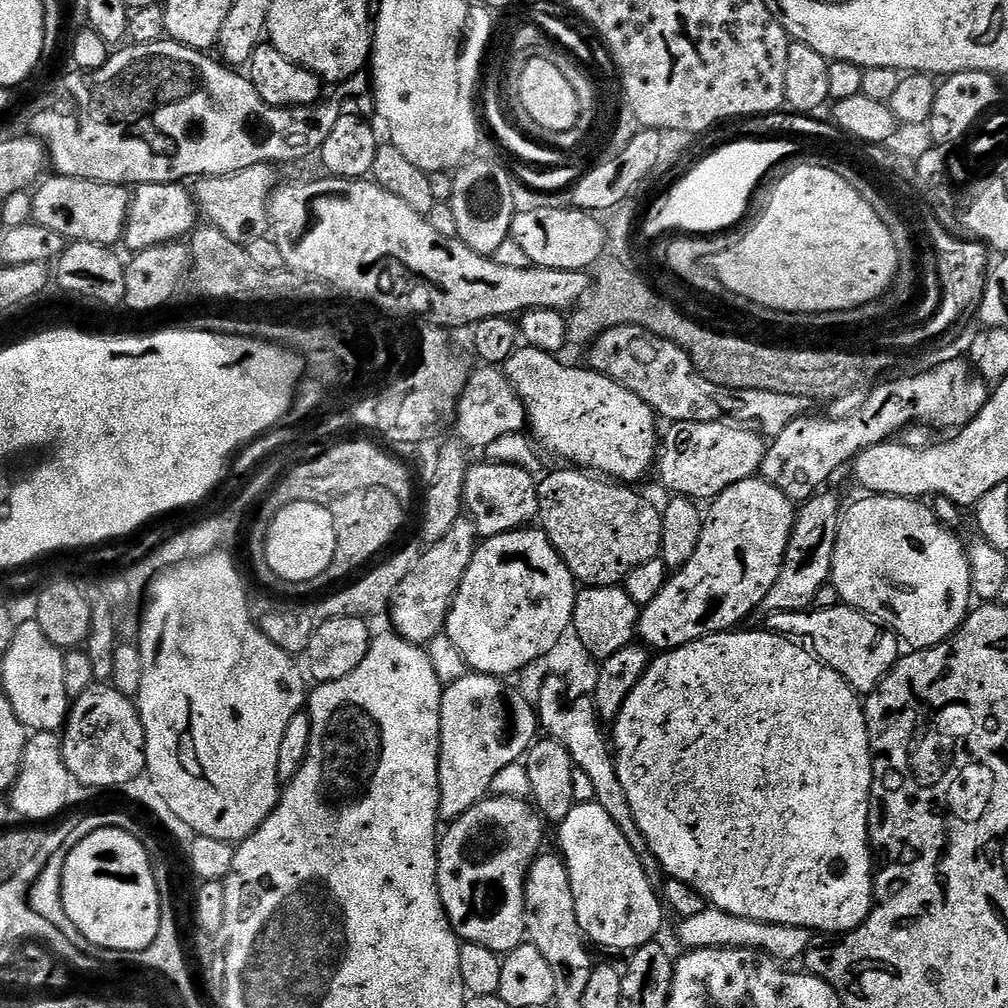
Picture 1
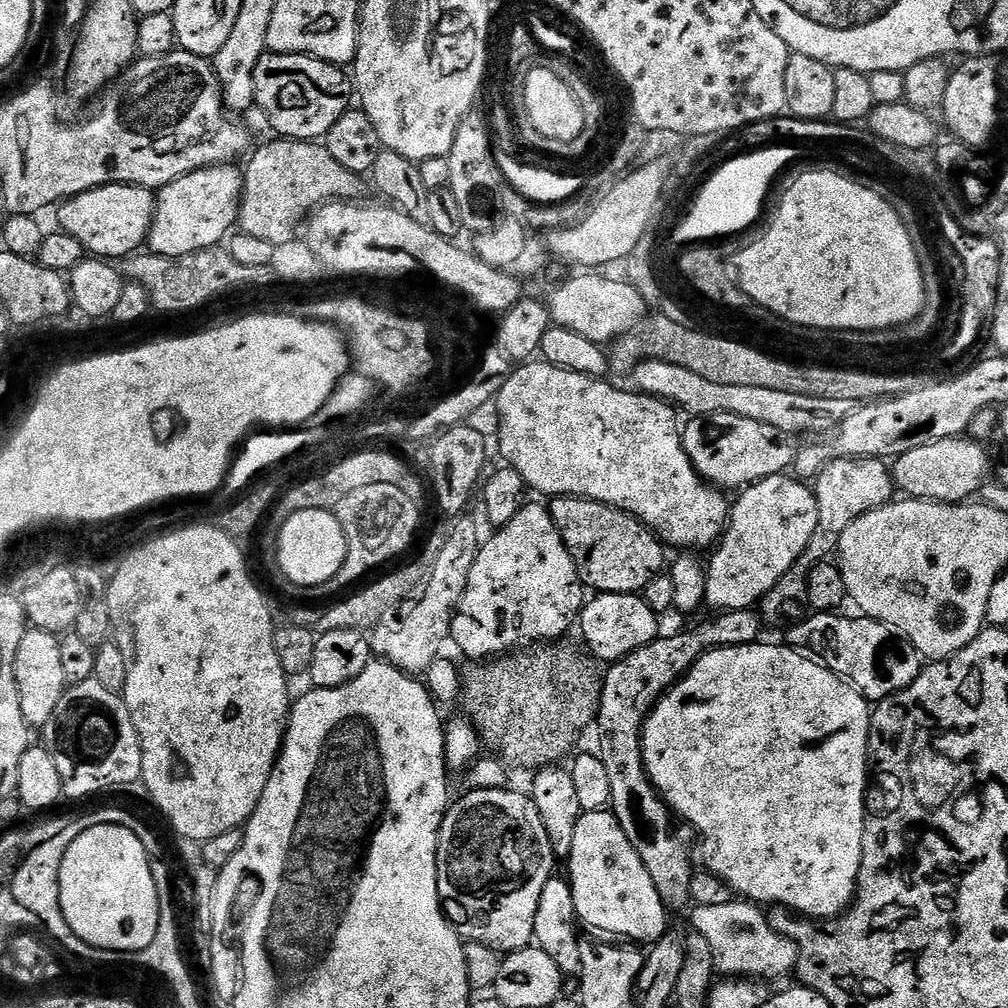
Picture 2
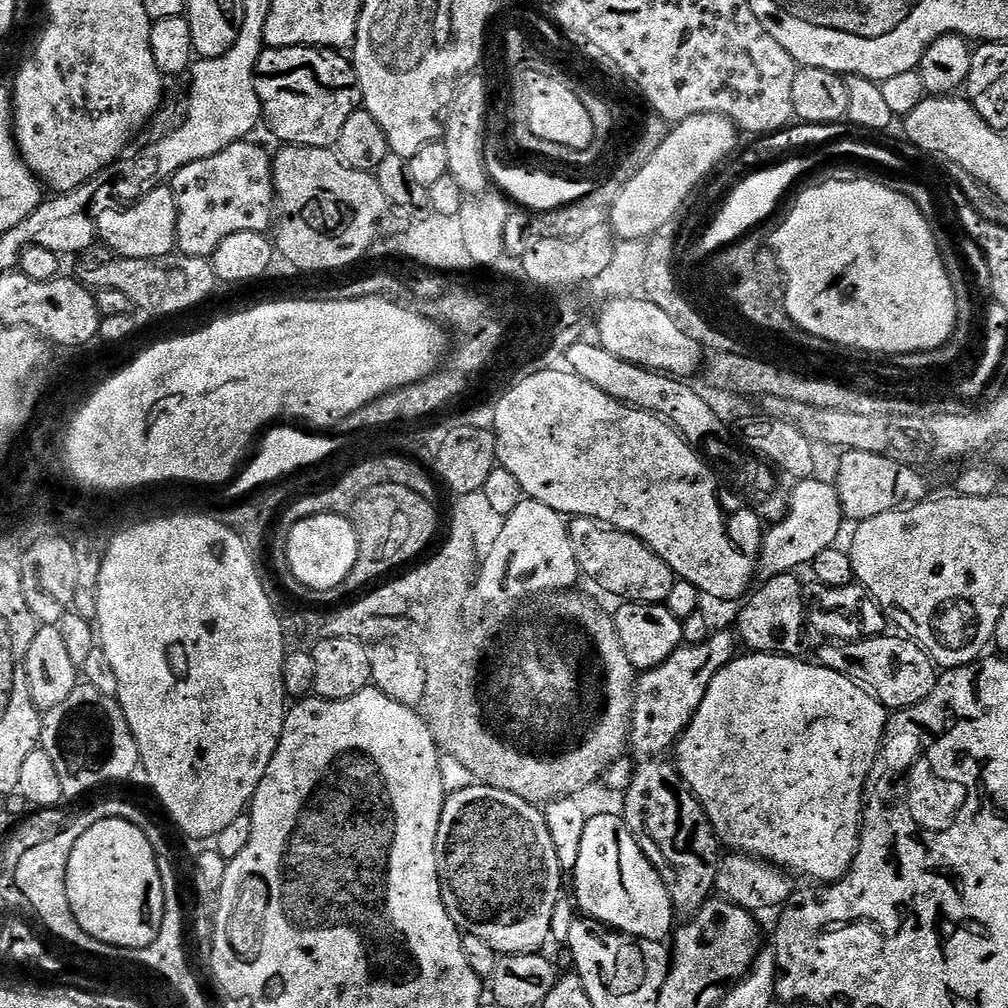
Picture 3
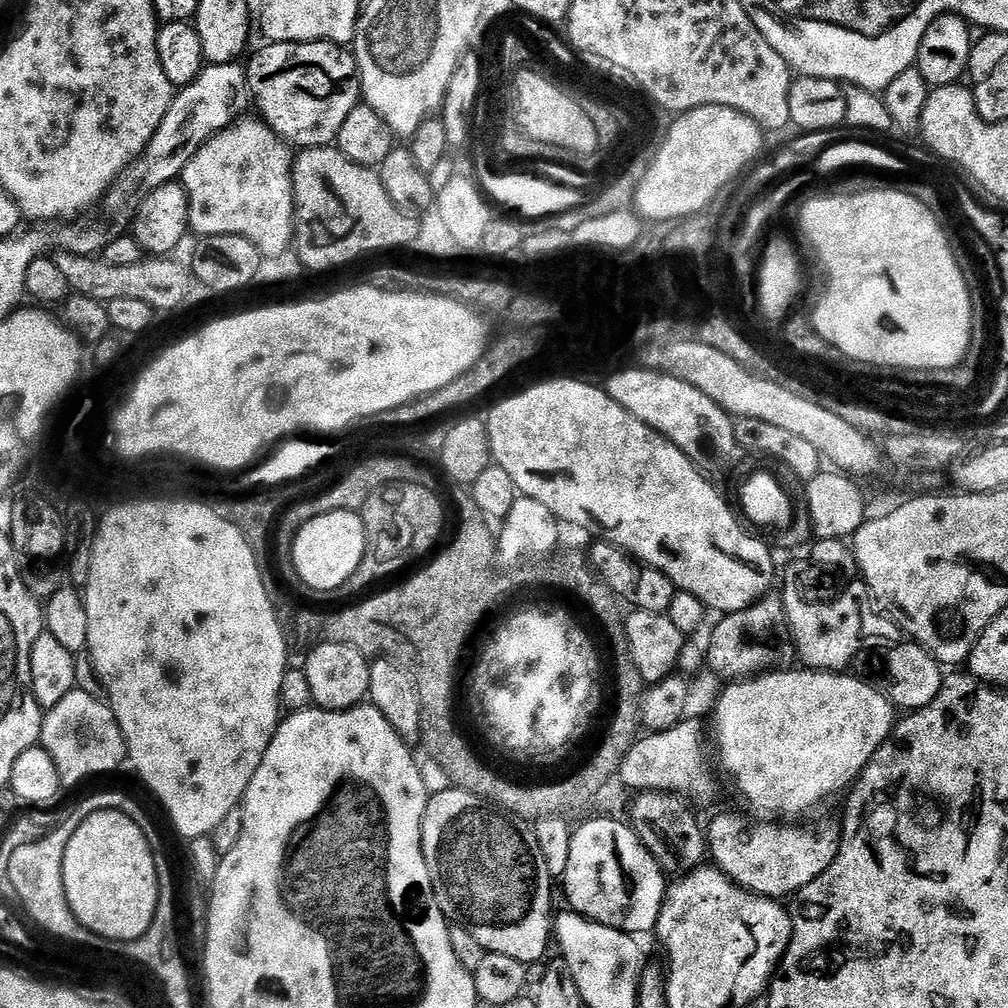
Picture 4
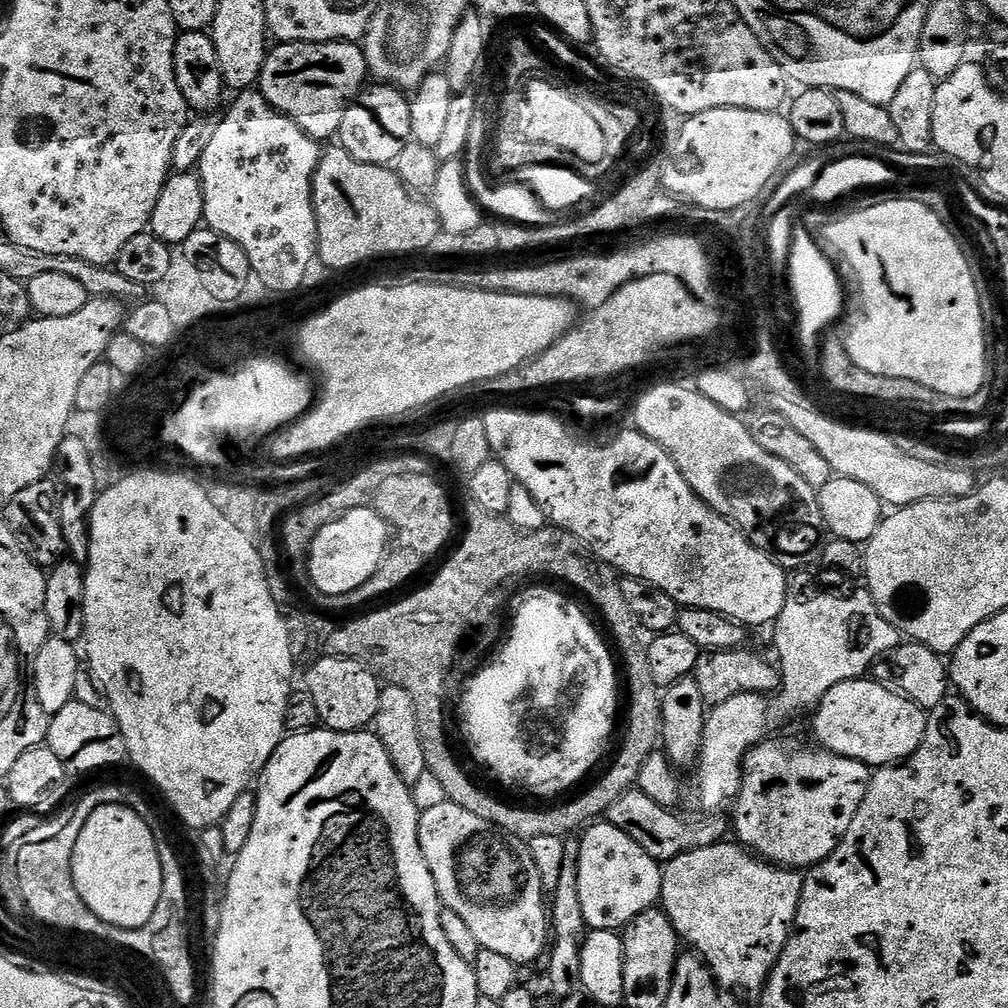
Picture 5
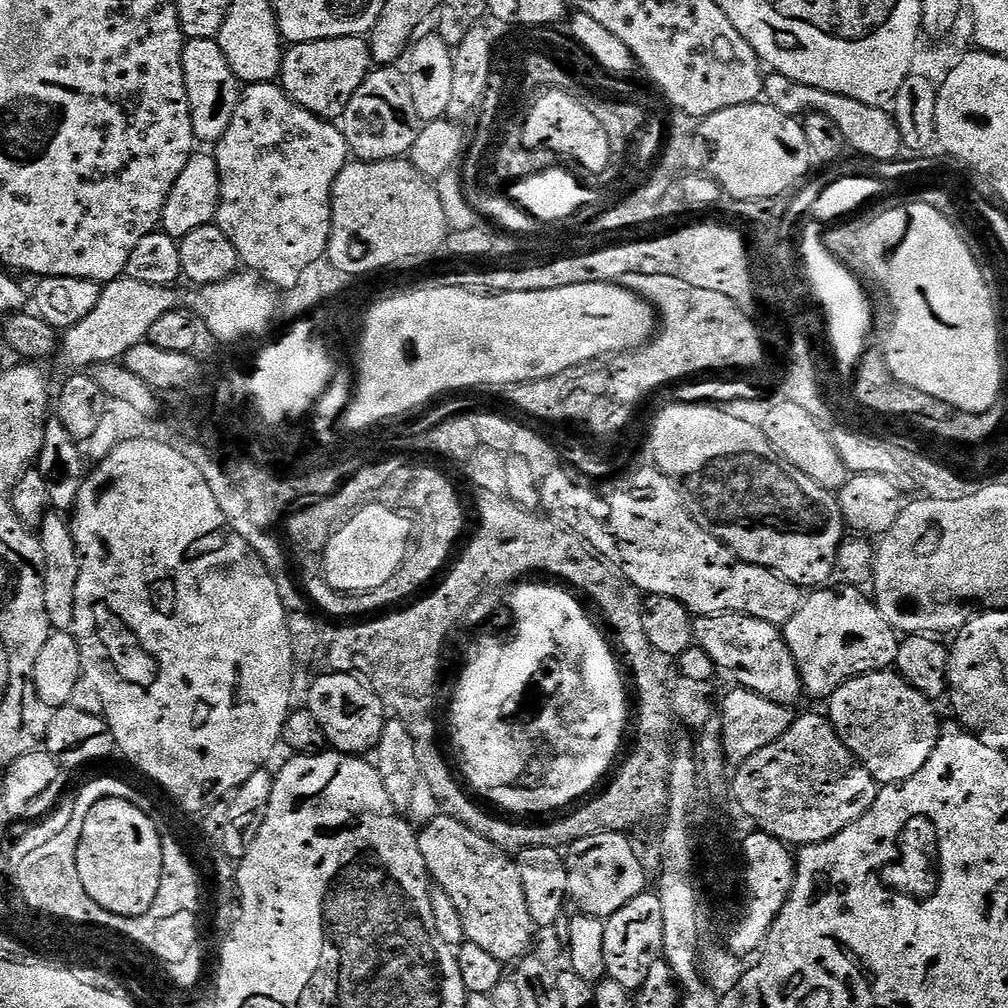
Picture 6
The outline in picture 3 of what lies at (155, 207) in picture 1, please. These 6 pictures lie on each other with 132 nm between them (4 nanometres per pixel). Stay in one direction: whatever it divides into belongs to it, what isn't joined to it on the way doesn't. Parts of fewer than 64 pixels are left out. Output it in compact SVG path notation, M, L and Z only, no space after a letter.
M251 139L240 140L226 146L210 158L190 162L173 174L170 187L178 206L177 249L186 256L211 257L212 251L220 245L220 240L235 232L267 233L274 224L276 191L272 181L272 156L260 144L252 144Z

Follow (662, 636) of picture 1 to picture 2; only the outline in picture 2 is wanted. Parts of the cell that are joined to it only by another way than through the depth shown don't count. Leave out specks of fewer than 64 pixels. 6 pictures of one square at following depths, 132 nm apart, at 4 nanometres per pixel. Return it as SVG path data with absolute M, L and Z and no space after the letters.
M784 474L771 476L759 480L757 484L747 485L737 495L741 496L731 505L724 535L720 537L711 553L712 561L707 561L706 564L705 601L708 608L710 606L716 608L712 610L737 612L743 608L759 605L763 597L794 566L794 562L806 550L810 538L814 535L815 527L818 526L816 493L805 481L799 478L787 480L788 478Z

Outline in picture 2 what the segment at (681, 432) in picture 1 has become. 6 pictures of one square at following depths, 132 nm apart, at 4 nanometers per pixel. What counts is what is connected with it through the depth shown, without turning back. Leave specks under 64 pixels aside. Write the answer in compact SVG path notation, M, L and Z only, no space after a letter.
M738 414L692 416L689 421L689 424L685 423L682 428L686 454L696 467L697 474L721 490L740 490L747 485L757 484L759 480L787 473L796 463L797 445L792 444L793 437L774 426L766 426L766 422L754 422L754 418L738 418Z

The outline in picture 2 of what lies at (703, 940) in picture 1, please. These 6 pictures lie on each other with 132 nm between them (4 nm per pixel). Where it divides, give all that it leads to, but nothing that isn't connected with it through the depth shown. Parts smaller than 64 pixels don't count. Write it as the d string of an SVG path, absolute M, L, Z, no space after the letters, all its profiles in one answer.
M733 900L715 906L695 905L691 912L691 927L696 932L702 933L710 944L719 975L769 982L776 976L795 971L796 943L770 926L767 915L759 905L751 901Z

